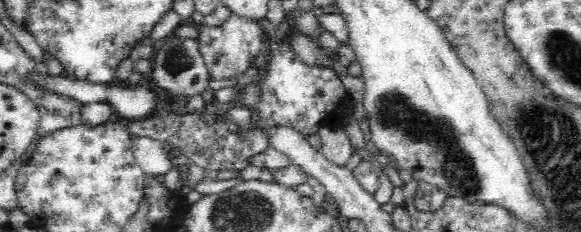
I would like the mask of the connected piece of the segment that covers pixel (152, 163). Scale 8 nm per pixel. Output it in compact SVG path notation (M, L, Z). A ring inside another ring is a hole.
M132 135L133 156L146 176L164 175L174 168L163 142L152 137Z

